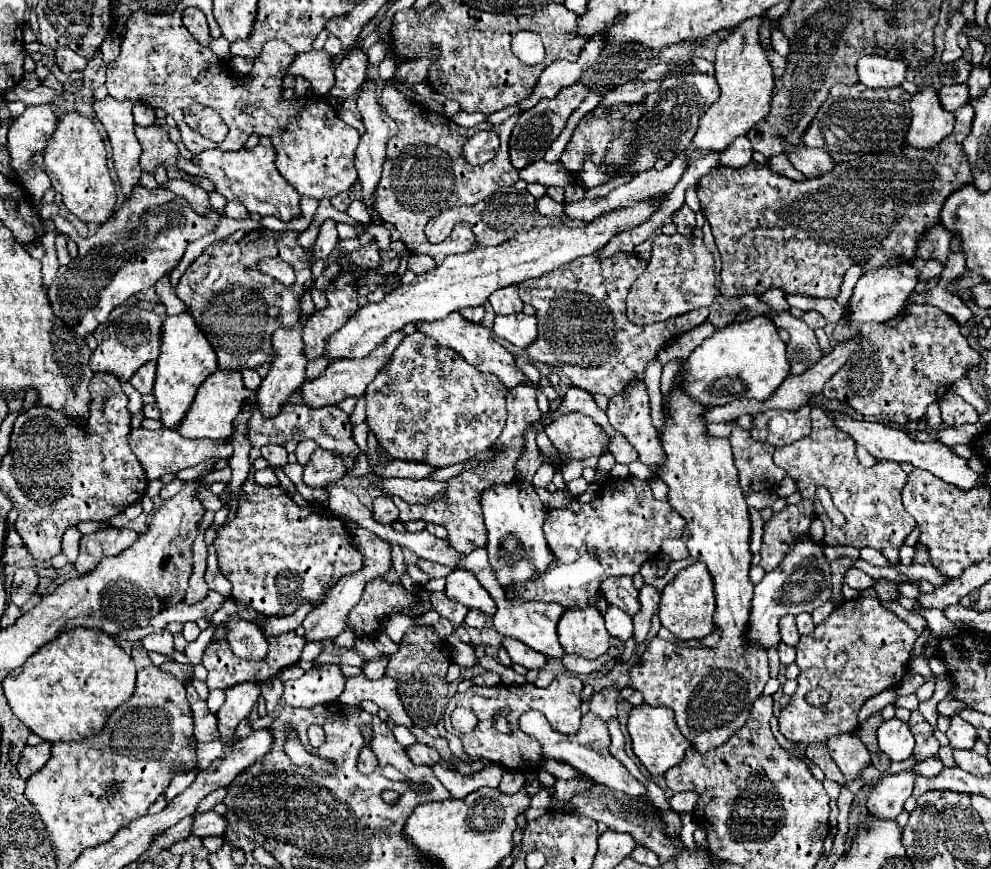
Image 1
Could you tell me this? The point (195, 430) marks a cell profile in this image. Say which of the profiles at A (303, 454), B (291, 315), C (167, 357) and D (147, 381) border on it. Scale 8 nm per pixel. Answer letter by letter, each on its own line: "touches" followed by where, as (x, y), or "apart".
A: apart
B: touches (230, 369)
C: touches (193, 399)
D: apart

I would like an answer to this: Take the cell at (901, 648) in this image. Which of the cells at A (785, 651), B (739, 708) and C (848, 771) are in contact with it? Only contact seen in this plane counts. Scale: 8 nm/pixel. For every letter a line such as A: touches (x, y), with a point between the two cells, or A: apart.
A: touches (795, 655)
B: apart
C: touches (838, 734)

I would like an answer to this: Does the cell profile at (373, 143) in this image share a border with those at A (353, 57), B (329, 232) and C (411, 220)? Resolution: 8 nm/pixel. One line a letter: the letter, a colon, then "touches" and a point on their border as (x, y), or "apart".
A: touches (359, 88)
B: apart
C: touches (385, 158)

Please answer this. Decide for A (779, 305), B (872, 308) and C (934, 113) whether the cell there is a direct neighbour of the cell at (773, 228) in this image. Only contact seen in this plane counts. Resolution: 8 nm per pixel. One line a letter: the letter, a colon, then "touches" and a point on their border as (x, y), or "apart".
A: touches (773, 287)
B: touches (887, 266)
C: touches (938, 142)

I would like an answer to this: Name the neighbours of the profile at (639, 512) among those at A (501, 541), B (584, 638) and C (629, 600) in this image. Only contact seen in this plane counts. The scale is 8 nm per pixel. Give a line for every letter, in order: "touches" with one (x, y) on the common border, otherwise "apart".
A: touches (547, 546)
B: touches (576, 607)
C: touches (612, 576)

